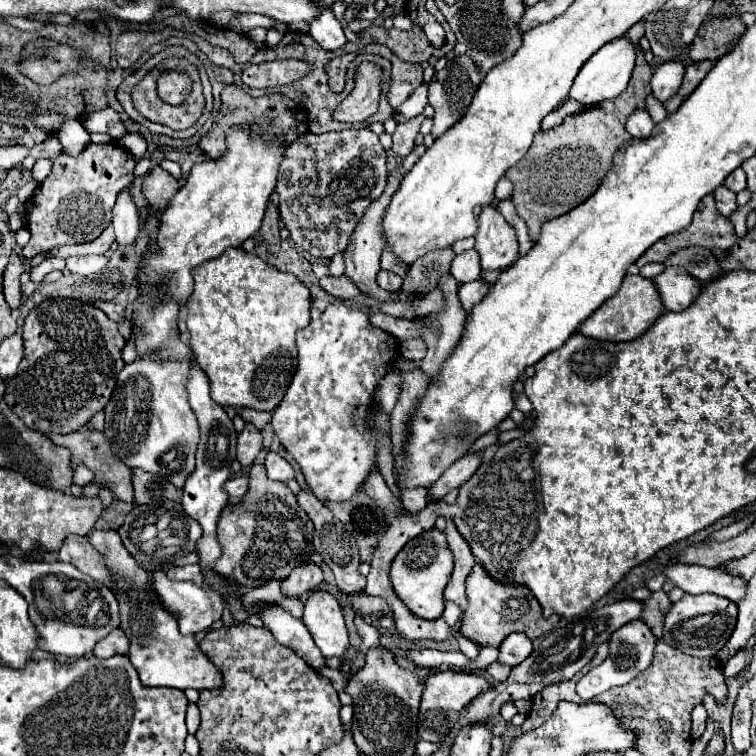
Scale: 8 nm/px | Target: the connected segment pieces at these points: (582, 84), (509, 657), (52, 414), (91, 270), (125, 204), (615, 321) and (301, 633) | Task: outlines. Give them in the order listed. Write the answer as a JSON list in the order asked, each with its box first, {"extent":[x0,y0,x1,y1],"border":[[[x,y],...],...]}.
[{"extent":[570,35,636,107],"border":[[[626,35],[622,39],[614,39],[614,43],[606,43],[606,47],[602,47],[602,51],[598,51],[598,55],[594,55],[590,63],[586,63],[586,67],[582,67],[578,79],[574,79],[574,85],[570,89],[570,99],[576,99],[586,107],[590,107],[620,95],[630,81],[634,63],[636,63],[636,43],[630,43]]]},{"extent":[498,633,532,667],"border":[[[512,633],[512,635],[508,635],[508,637],[502,641],[498,661],[504,663],[504,665],[510,665],[510,667],[516,667],[516,665],[522,663],[530,653],[532,653],[532,641],[528,639],[528,635]]]},{"extent":[4,299,126,433],"border":[[[46,299],[34,307],[22,327],[24,359],[18,373],[8,381],[4,399],[8,407],[26,423],[26,427],[40,433],[74,433],[82,429],[98,411],[102,411],[116,387],[118,373],[124,369],[122,347],[126,339],[120,335],[118,325],[98,307],[76,299]]]},{"extent":[66,257,108,275],"border":[[[70,257],[66,259],[66,267],[76,275],[94,275],[106,269],[108,257]]]},{"extent":[112,189,140,247],"border":[[[126,189],[120,191],[118,195],[112,225],[116,233],[116,243],[120,247],[132,245],[136,241],[138,231],[140,231],[140,217],[138,217],[138,207],[134,205],[132,195]]]},{"extent":[578,275,664,341],"border":[[[626,275],[618,293],[610,297],[602,307],[598,307],[594,315],[590,315],[590,319],[580,325],[578,333],[600,341],[632,341],[640,337],[662,313],[664,305],[654,287],[654,281],[644,279],[642,275]]]},{"extent":[260,605,326,669],"border":[[[270,605],[266,609],[260,611],[262,621],[266,625],[266,629],[272,631],[272,635],[276,637],[278,643],[292,647],[302,659],[306,659],[306,663],[314,669],[322,669],[326,667],[326,657],[322,655],[322,651],[318,651],[316,643],[312,641],[310,631],[306,631],[306,625],[300,619],[294,619],[288,611],[284,611],[282,607]]]}]

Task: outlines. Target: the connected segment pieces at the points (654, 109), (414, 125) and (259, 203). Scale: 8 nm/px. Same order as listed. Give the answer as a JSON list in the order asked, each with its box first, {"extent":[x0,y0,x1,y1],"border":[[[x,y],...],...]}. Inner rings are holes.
[{"extent":[646,94,666,123],"border":[[[649,94],[646,98],[646,109],[648,109],[648,113],[650,113],[650,117],[654,119],[654,123],[660,123],[662,119],[666,119],[666,111],[664,111],[664,107],[662,107],[662,103],[659,101],[654,101],[654,96]]]},{"extent":[392,115,424,157],"border":[[[418,115],[406,123],[400,123],[392,135],[392,153],[398,157],[406,157],[414,149],[414,139],[418,135],[418,129],[424,121],[424,115]]]},{"extent":[138,123,288,303],"border":[[[254,123],[230,127],[230,131],[226,131],[226,155],[192,167],[184,187],[162,213],[158,233],[160,253],[154,255],[138,273],[138,281],[144,289],[166,285],[170,295],[184,303],[192,293],[194,267],[220,257],[228,247],[240,247],[258,231],[264,209],[276,189],[278,167],[288,145],[284,135],[274,135],[272,141],[264,141],[252,127]]]}]

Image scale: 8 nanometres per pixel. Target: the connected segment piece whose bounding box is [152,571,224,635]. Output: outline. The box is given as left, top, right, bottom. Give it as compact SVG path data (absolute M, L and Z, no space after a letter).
M152 571L152 589L166 609L178 615L184 635L198 633L222 617L224 599L208 587L196 587L190 581L172 581L164 571Z

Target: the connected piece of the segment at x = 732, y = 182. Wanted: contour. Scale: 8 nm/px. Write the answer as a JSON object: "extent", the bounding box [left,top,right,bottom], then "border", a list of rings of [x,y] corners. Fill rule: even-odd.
{"extent":[724,169,746,193],"border":[[[742,169],[732,171],[732,175],[724,181],[724,185],[726,185],[730,191],[734,191],[734,193],[740,193],[742,189],[746,189],[746,175],[744,175],[744,171],[742,171]]]}

